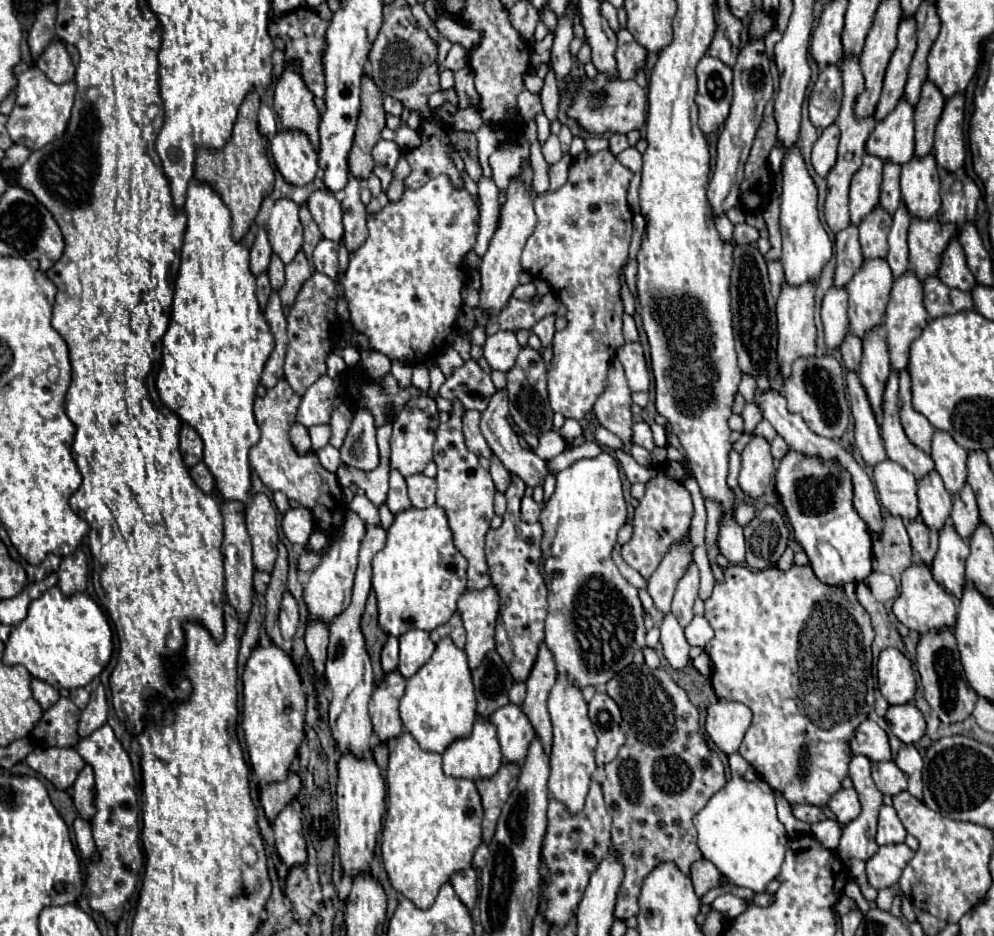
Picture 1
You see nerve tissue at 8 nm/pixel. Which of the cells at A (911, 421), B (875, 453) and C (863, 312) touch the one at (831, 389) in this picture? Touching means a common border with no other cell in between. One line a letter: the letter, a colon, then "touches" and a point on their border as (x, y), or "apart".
A: apart
B: touches (847, 398)
C: apart

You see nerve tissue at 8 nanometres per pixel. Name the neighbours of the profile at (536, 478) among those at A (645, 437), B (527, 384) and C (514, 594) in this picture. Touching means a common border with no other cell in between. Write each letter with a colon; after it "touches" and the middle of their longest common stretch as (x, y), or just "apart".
A: apart
B: touches (508, 401)
C: touches (520, 478)

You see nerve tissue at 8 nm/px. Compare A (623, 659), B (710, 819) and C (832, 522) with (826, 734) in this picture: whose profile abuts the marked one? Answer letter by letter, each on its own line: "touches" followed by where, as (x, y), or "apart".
A: apart
B: touches (766, 782)
C: touches (820, 580)

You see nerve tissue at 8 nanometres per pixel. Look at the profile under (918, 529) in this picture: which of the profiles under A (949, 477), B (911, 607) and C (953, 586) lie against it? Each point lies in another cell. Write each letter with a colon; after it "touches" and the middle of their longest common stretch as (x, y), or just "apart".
A: apart
B: touches (922, 562)
C: touches (936, 550)

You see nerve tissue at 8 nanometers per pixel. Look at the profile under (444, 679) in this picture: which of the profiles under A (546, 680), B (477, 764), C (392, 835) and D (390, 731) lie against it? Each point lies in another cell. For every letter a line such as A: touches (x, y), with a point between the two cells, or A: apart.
A: apart
B: touches (462, 738)
C: touches (419, 743)
D: touches (399, 705)

